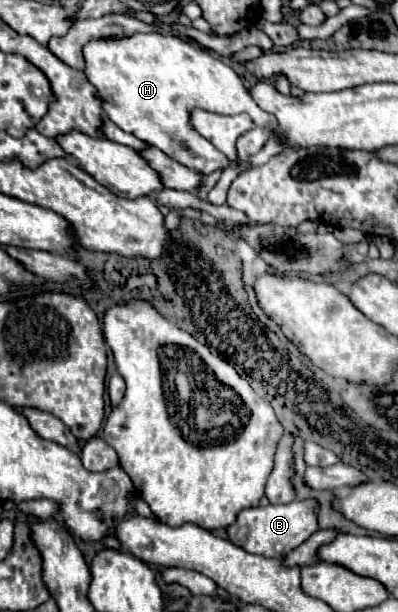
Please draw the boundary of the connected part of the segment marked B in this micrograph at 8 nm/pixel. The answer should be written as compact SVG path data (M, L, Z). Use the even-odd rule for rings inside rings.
M292 501L286 505L266 505L266 507L252 507L242 509L238 513L236 523L226 527L228 539L242 547L248 553L264 555L264 557L284 557L290 551L294 551L298 545L302 545L314 531L318 531L316 521L316 501Z

